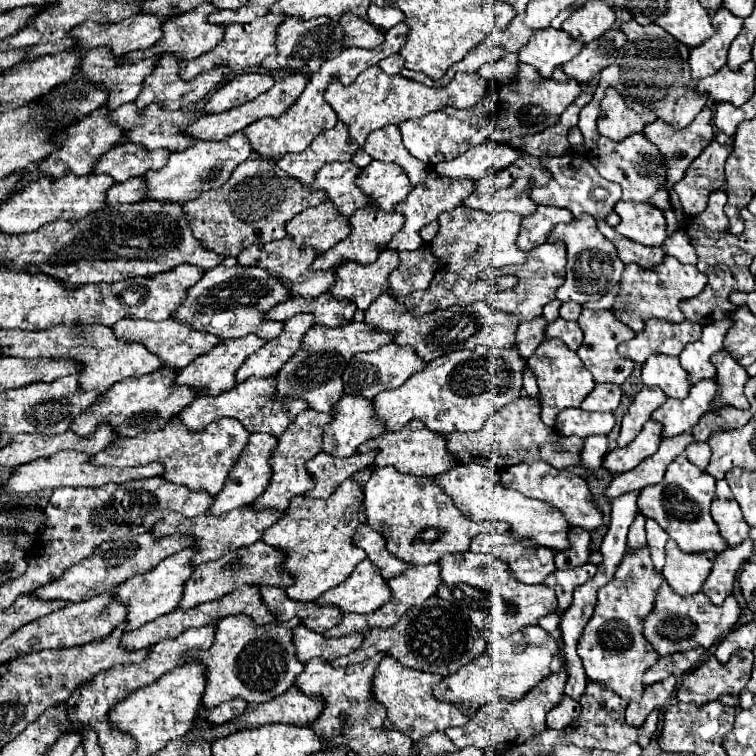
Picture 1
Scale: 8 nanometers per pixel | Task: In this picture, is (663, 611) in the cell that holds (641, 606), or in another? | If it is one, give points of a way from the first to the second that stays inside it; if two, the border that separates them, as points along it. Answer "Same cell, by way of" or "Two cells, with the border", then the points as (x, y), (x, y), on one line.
Two cells, with the border (660, 657), (653, 645), (645, 639), (642, 626), (645, 622), (645, 617), (652, 613), (655, 599), (662, 589), (662, 582), (665, 581)

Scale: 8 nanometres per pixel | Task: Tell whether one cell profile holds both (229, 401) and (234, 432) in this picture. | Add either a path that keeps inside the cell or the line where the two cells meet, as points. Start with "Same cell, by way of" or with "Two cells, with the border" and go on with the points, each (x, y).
Two cells, with the border (194, 432), (201, 432), (206, 426), (212, 424), (213, 421), (218, 421), (218, 418), (234, 417), (241, 421), (243, 427), (250, 433)

